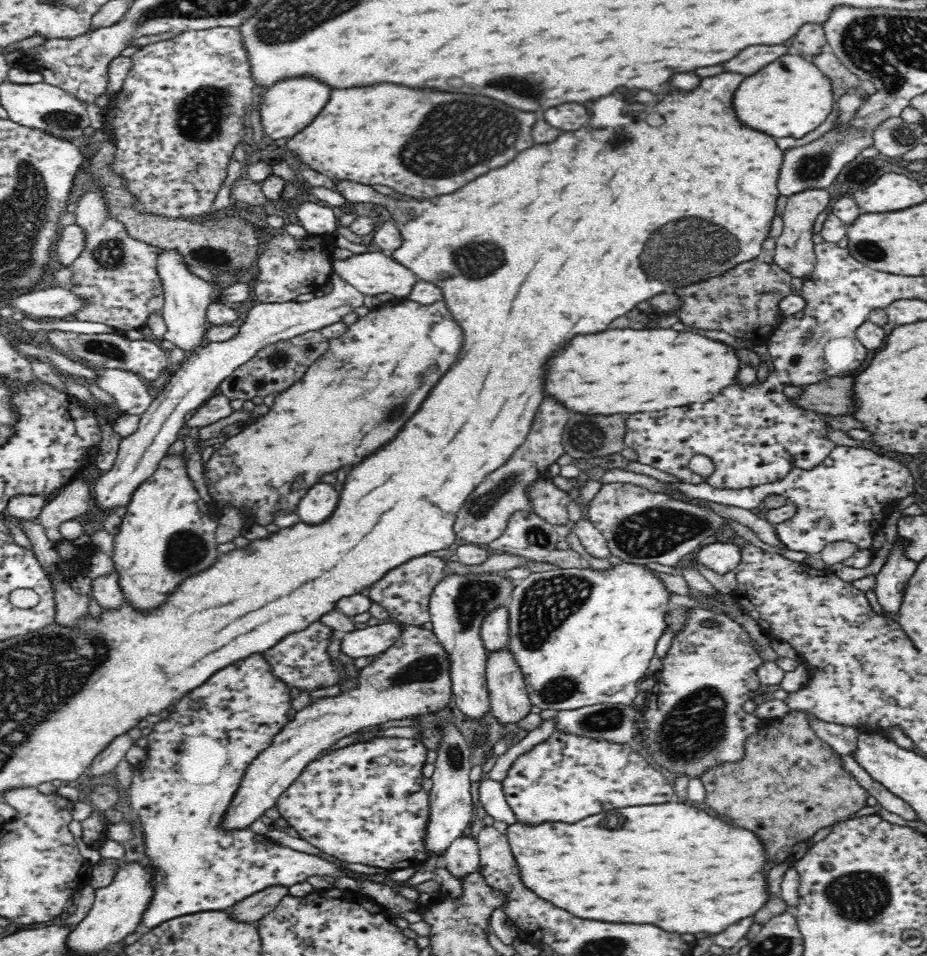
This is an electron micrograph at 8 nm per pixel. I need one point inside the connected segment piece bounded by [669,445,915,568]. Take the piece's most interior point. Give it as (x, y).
(849, 487)

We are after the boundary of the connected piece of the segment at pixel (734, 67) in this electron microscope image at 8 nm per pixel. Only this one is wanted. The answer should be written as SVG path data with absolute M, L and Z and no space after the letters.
M776 44L776 46L750 46L742 50L734 60L724 62L724 66L730 72L740 72L740 74L754 74L766 64L774 62L776 58L788 54L788 46Z

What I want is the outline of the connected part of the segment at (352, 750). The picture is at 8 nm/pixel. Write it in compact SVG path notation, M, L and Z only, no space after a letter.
M375 737L367 741L358 743L352 743L339 749L334 749L329 753L325 753L314 760L308 765L302 774L290 784L288 788L278 797L277 807L278 814L287 820L288 826L295 828L296 832L300 834L300 838L304 838L306 842L310 842L312 846L316 846L318 850L334 856L334 858L340 858L342 862L348 862L348 864L363 864L366 870L383 871L384 873L400 870L400 868L415 867L425 860L428 860L433 852L429 852L426 848L425 840L427 833L427 826L429 825L430 818L430 803L429 793L422 787L423 779L423 766L427 758L427 748L424 743L416 739L408 739L402 737Z

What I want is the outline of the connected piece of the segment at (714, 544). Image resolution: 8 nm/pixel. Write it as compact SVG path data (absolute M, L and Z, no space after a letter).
M714 539L707 545L703 545L694 555L706 568L710 568L718 574L732 572L741 560L740 549L737 545Z

